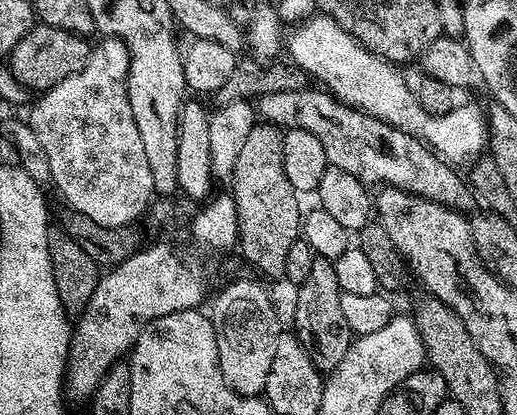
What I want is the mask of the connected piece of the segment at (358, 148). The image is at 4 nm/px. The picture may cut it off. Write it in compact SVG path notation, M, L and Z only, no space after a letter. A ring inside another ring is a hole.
M292 89L283 92L269 92L258 96L257 111L268 124L287 129L287 119L291 119L291 128L300 127L313 133L325 149L328 164L337 169L358 169L357 175L364 184L383 183L388 188L420 195L433 202L443 203L448 208L467 209L473 192L458 175L456 168L444 162L426 145L422 139L415 138L401 128L367 115L358 107L341 103L326 89L317 91L299 91Z

